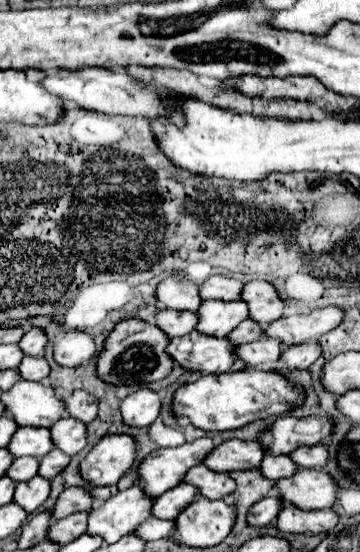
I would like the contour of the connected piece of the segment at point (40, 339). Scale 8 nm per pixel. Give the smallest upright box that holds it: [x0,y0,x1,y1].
[21,328,47,356]

